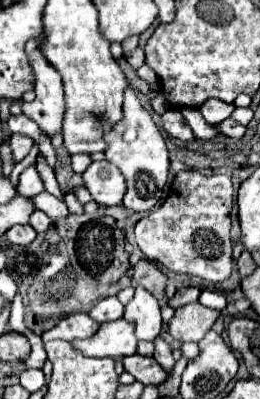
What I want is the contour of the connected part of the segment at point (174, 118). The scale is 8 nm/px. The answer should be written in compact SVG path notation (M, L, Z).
M169 109L165 115L161 115L161 121L163 121L163 129L171 135L171 137L177 137L181 141L193 141L195 135L191 131L191 127L187 125L187 121L183 119L181 111L177 109Z

